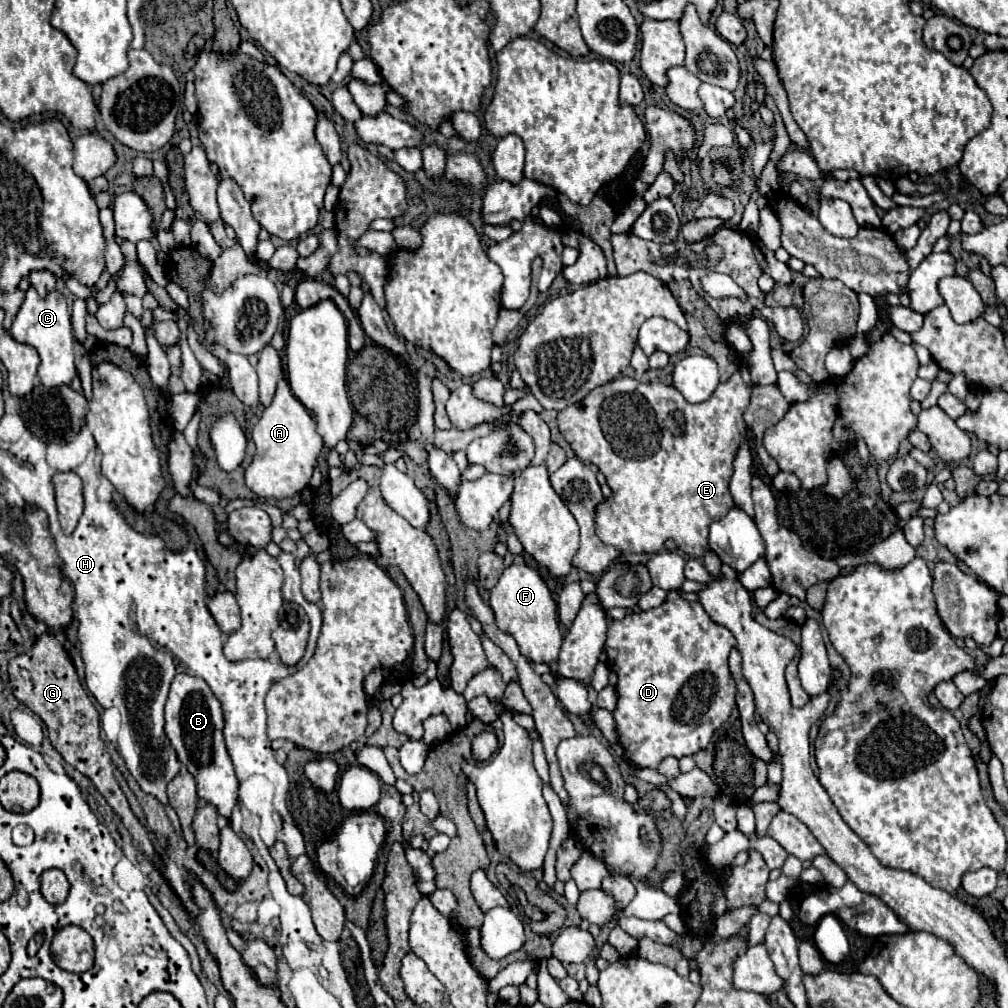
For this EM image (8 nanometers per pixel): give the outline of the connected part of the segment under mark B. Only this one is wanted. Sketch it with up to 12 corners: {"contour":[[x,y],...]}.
{"contour":[[178,674],[166,736],[198,796],[230,818],[238,778],[210,686]]}

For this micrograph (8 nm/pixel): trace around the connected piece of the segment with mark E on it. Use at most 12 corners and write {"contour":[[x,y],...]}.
{"contour":[[616,378],[558,412],[612,490],[600,540],[708,550],[752,378]]}

